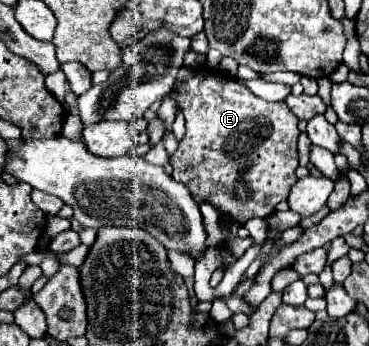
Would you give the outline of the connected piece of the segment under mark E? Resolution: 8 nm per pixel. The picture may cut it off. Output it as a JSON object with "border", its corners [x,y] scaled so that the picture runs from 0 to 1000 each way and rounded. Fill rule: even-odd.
{"border":[[[493,191],[472,254],[477,312],[504,347],[504,387],[461,457],[466,514],[504,532],[537,590],[569,584],[591,618],[645,642],[650,653],[678,630],[726,630],[743,618],[743,595],[775,578],[786,538],[808,520],[797,503],[808,486],[808,341],[775,318],[775,295],[721,295],[688,277],[640,225],[612,225],[596,205],[588,211],[561,194],[520,202]]]}

